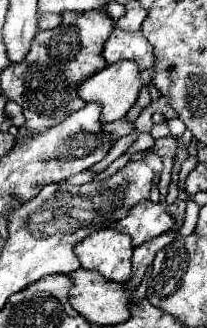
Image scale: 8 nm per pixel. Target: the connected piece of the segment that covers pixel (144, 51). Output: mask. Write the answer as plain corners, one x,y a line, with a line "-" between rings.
114,25
112,35
106,39
102,57
106,63
116,63
120,59
134,59
140,69
148,69
154,65
154,51
142,31
124,31

